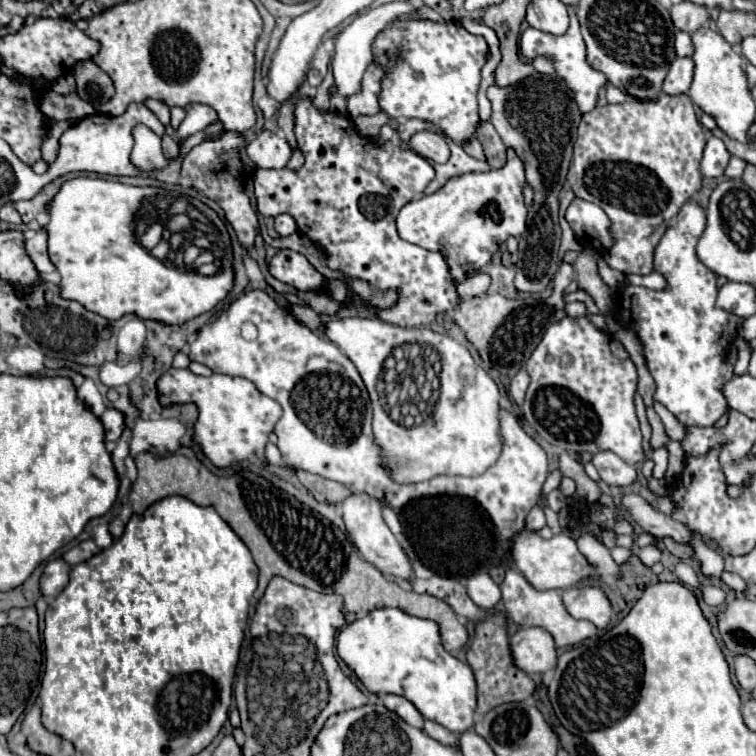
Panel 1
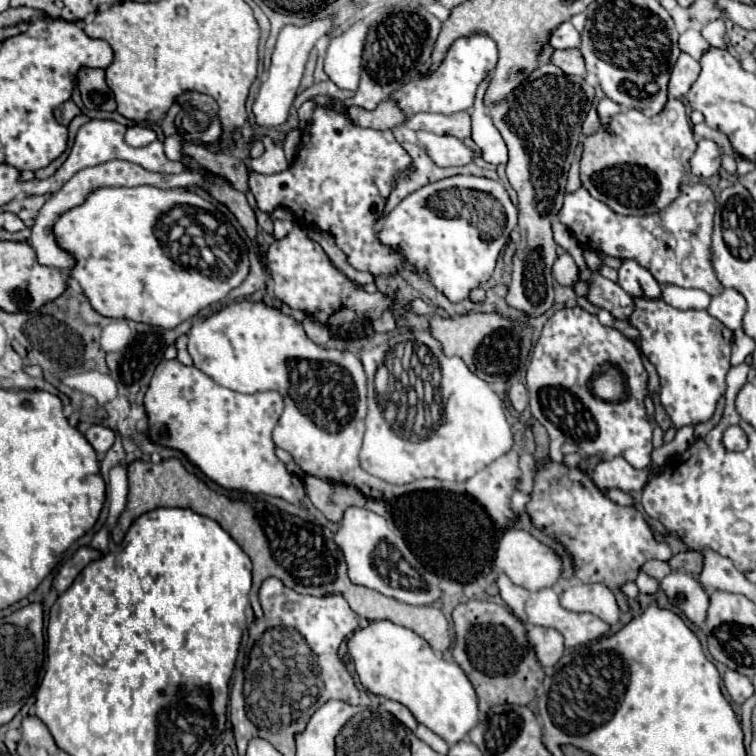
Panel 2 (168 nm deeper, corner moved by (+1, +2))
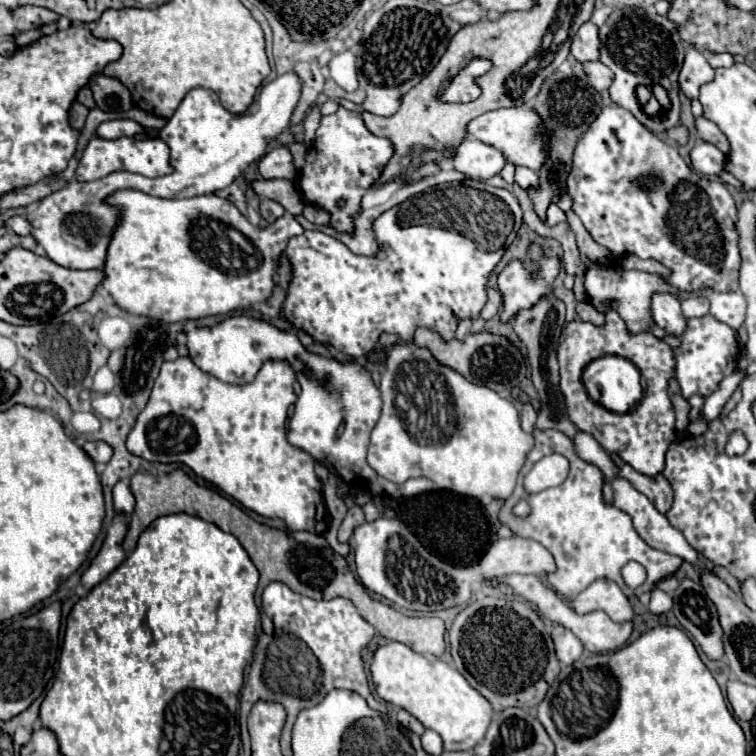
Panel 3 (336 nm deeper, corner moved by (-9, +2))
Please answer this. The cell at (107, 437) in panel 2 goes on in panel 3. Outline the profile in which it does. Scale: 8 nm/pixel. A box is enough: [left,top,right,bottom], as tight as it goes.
[82,441,112,463]

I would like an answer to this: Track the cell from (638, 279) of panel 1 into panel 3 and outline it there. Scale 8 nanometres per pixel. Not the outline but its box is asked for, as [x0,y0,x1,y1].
[682,297,708,317]

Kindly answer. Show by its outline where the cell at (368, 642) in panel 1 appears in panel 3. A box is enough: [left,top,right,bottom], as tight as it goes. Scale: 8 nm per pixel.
[370,641,492,751]

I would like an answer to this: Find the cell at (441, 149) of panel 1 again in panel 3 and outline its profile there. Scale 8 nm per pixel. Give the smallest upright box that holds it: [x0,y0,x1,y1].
[450,137,504,179]

